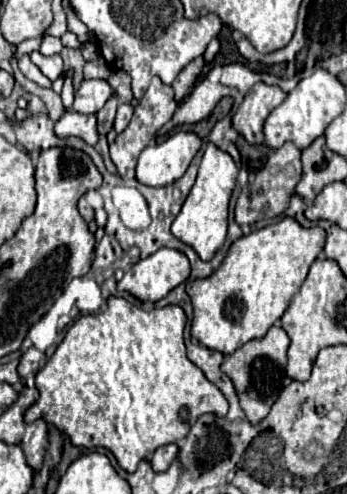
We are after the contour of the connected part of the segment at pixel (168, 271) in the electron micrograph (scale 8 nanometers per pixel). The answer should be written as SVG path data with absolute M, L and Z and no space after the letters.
M161 247L157 253L141 259L141 261L137 261L137 263L123 275L123 279L117 283L117 291L127 291L127 293L131 293L135 299L139 299L139 301L157 303L157 301L163 299L171 289L175 289L177 285L181 285L187 277L189 277L189 259L187 259L181 251Z

